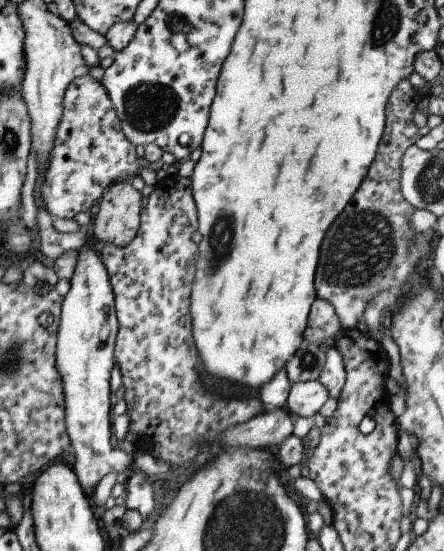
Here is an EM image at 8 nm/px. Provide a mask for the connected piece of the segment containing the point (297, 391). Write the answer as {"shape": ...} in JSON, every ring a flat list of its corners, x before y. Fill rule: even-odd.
{"shape":[[316,380,290,384,286,407,298,417,310,418,326,403,329,395,322,384]]}

